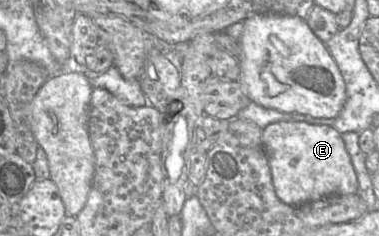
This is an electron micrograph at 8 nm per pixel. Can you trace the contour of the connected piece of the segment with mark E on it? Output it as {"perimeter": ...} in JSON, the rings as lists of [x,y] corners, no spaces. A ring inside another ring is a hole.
{"perimeter":[[[298,121],[271,123],[262,130],[262,142],[267,153],[272,182],[277,197],[285,204],[299,206],[332,195],[352,195],[359,192],[359,184],[342,135],[328,125]]]}

